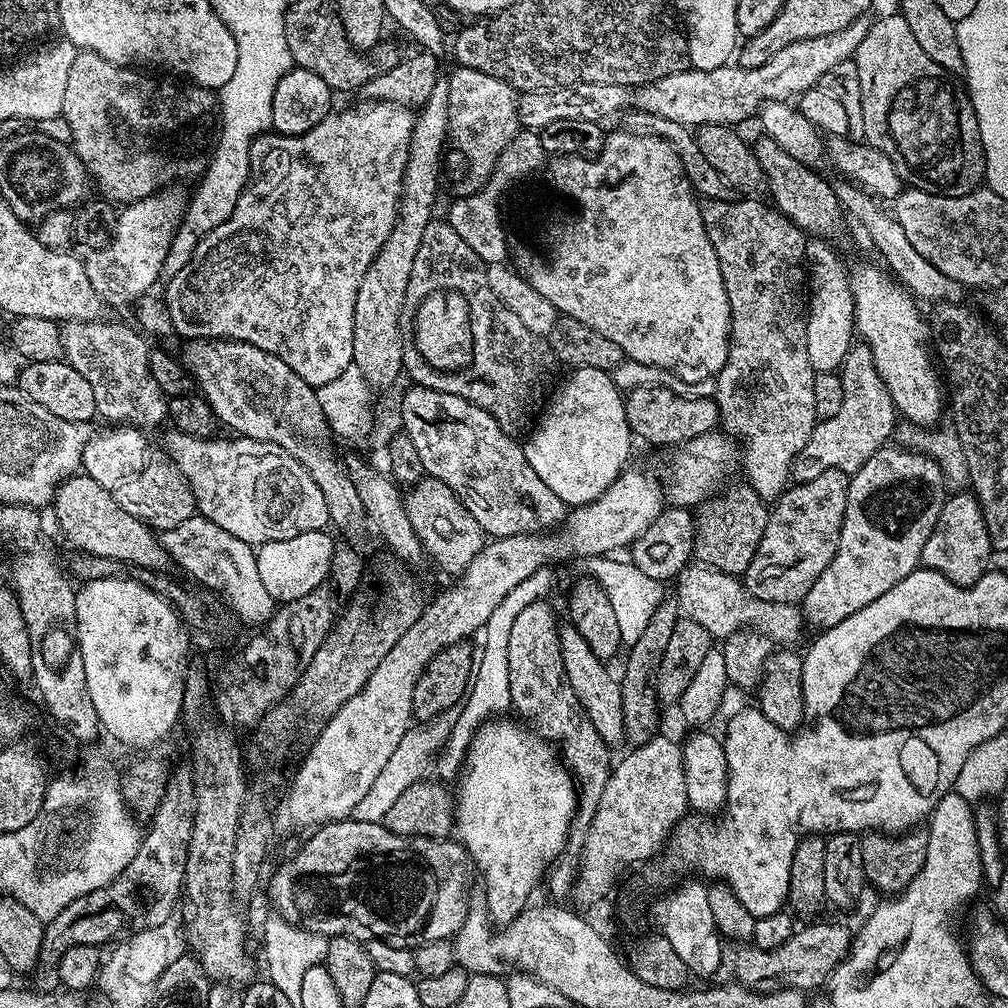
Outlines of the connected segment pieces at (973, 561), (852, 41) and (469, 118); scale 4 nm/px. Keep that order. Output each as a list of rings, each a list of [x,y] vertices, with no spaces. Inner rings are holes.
[[[953,491],[945,499],[936,528],[930,538],[926,538],[926,546],[922,546],[921,565],[950,578],[950,582],[967,586],[978,582],[978,578],[989,571],[991,556],[994,556],[994,549],[982,516],[982,506],[971,491]]]
[[[861,18],[834,34],[822,34],[820,38],[790,42],[790,46],[778,50],[778,54],[774,54],[774,58],[770,58],[766,66],[725,66],[718,70],[698,70],[689,67],[687,72],[670,74],[666,78],[639,85],[634,92],[635,107],[658,118],[670,118],[670,122],[689,126],[739,125],[739,120],[744,120],[747,116],[755,117],[760,107],[770,100],[788,102],[793,98],[799,98],[806,90],[817,87],[832,73],[838,62],[855,57],[862,38],[866,38],[868,25],[869,21]]]
[[[459,66],[453,67],[452,76],[447,77],[448,82],[448,130],[451,143],[460,147],[460,152],[468,156],[468,192],[476,192],[490,178],[498,158],[506,146],[521,131],[520,118],[518,116],[518,92],[511,88],[502,78],[494,78],[482,70],[470,70]]]

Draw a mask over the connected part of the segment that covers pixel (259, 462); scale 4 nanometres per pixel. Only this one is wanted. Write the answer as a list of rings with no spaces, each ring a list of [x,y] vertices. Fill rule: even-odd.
[[[168,430],[164,436],[163,455],[178,466],[180,475],[184,476],[191,486],[197,513],[235,538],[253,546],[266,542],[282,542],[298,534],[318,532],[329,527],[327,524],[330,513],[326,498],[318,482],[314,482],[310,470],[306,470],[306,466],[302,466],[302,462],[298,462],[294,454],[282,450],[282,446],[274,442],[262,442],[249,436],[233,435],[232,440],[216,439],[191,436],[175,430]]]

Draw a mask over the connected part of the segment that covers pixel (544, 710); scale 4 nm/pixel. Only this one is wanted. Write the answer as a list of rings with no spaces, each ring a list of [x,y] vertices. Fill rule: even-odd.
[[[547,599],[530,602],[530,606],[526,606],[520,611],[518,619],[510,629],[510,698],[512,699],[512,708],[514,712],[517,712],[515,715],[525,725],[530,726],[531,731],[535,732],[536,735],[548,741],[549,744],[558,746],[558,752],[563,763],[568,765],[568,771],[571,772],[573,780],[578,785],[578,807],[574,817],[575,827],[580,828],[580,830],[587,830],[592,825],[594,812],[598,810],[598,802],[602,802],[602,790],[606,790],[610,771],[610,763],[608,764],[610,748],[609,745],[602,742],[602,738],[598,738],[598,730],[594,730],[594,726],[584,715],[584,711],[574,707],[577,698],[574,690],[568,690],[570,682],[566,678],[562,666],[560,624],[548,603]]]

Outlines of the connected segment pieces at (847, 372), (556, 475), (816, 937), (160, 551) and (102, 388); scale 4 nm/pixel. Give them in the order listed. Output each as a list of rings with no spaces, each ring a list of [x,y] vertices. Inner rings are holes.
[[[863,342],[853,343],[838,371],[842,378],[842,410],[817,423],[806,446],[802,446],[798,458],[792,464],[793,481],[818,478],[818,474],[828,468],[849,474],[857,472],[878,449],[893,439],[897,431],[896,407],[886,390],[886,382],[882,382],[874,366],[874,354],[870,354],[868,345]]]
[[[574,368],[567,373],[564,385],[551,393],[547,401],[548,409],[540,421],[535,421],[536,429],[528,436],[528,441],[523,441],[525,456],[530,466],[534,468],[539,478],[550,486],[554,494],[567,506],[592,504],[619,477],[625,468],[629,467],[628,455],[632,452],[632,427],[628,424],[626,410],[624,409],[625,397],[622,390],[612,380],[610,372],[594,370],[593,368]]]
[[[812,922],[807,926],[801,927],[797,932],[792,935],[790,938],[790,942],[782,942],[782,946],[778,946],[774,950],[762,950],[761,948],[755,946],[740,946],[737,952],[732,952],[732,950],[725,951],[724,954],[724,964],[730,966],[732,964],[732,972],[735,979],[740,983],[744,988],[752,988],[755,992],[777,992],[778,990],[782,990],[783,988],[798,988],[801,992],[808,994],[811,993],[811,988],[816,988],[815,990],[823,989],[824,983],[828,981],[828,975],[832,971],[835,970],[838,965],[844,960],[848,958],[848,951],[852,948],[852,941],[854,939],[853,933],[850,931],[847,932],[846,929],[843,928],[840,924],[816,924],[820,922]]]
[[[77,474],[62,481],[52,498],[51,511],[56,511],[56,524],[60,532],[79,553],[98,558],[114,558],[132,568],[164,570],[170,559],[160,544],[160,537],[144,521],[122,510],[113,489],[103,488],[94,478]]]
[[[105,318],[94,320],[69,320],[61,327],[60,337],[64,347],[63,359],[86,382],[90,382],[90,390],[94,390],[94,402],[96,411],[102,417],[105,416],[108,422],[117,422],[126,426],[139,426],[148,430],[154,424],[165,423],[168,420],[168,401],[164,391],[158,386],[158,382],[152,373],[152,367],[148,361],[150,344],[147,339],[135,327],[127,328],[124,324],[111,324]]]

